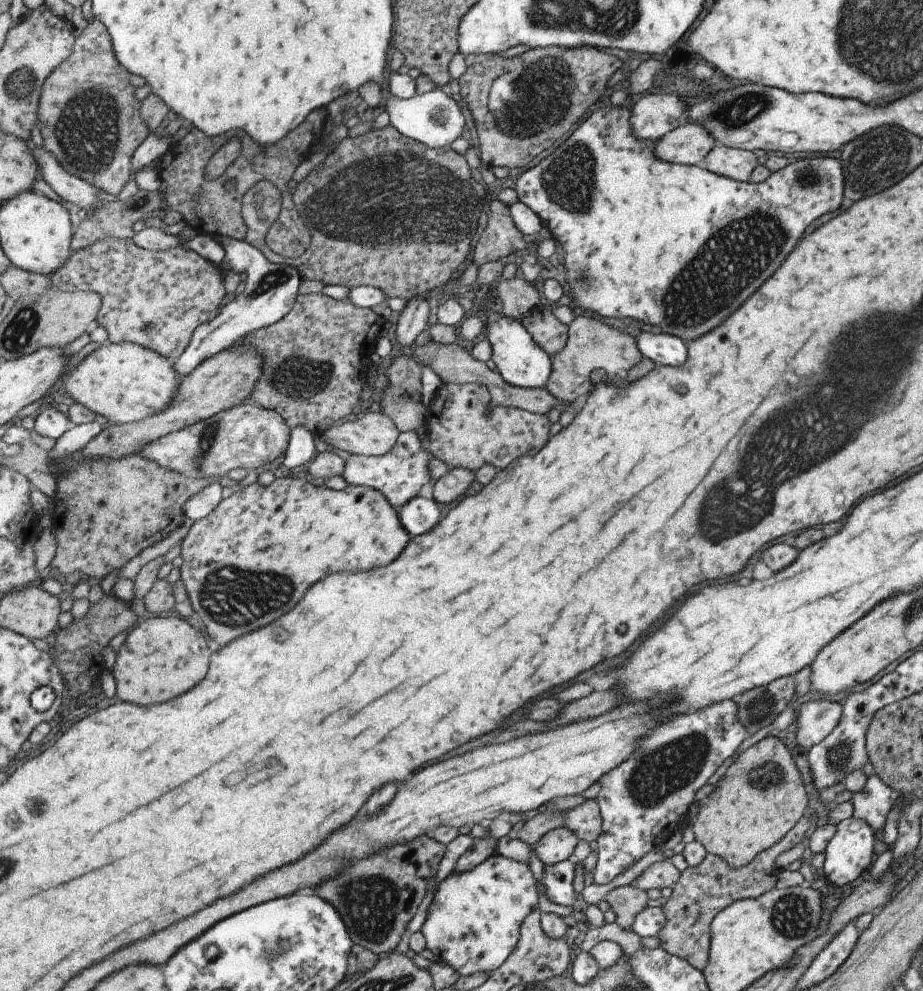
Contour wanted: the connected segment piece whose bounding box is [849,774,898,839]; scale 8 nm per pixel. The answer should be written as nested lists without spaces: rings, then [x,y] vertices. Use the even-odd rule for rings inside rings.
[[[873,774],[866,778],[863,788],[852,794],[853,817],[864,820],[872,828],[874,838],[883,838],[885,815],[896,802],[898,793],[891,790],[880,778]]]

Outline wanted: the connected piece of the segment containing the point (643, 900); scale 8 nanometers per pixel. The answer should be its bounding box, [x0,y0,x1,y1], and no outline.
[604,885,648,931]

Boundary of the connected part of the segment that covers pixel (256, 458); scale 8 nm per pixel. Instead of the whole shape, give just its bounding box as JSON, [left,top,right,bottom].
[137,401,291,479]

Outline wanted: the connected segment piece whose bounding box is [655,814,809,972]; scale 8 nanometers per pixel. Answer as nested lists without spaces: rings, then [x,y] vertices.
[[[803,815],[790,831],[787,831],[768,849],[759,851],[747,864],[739,868],[730,867],[718,856],[706,853],[703,860],[694,867],[686,867],[673,883],[672,893],[660,908],[665,917],[663,928],[656,934],[660,946],[670,955],[686,960],[693,968],[701,971],[708,961],[711,919],[733,901],[755,898],[775,888],[776,876],[781,871],[775,867],[775,858],[804,839],[809,816]]]

